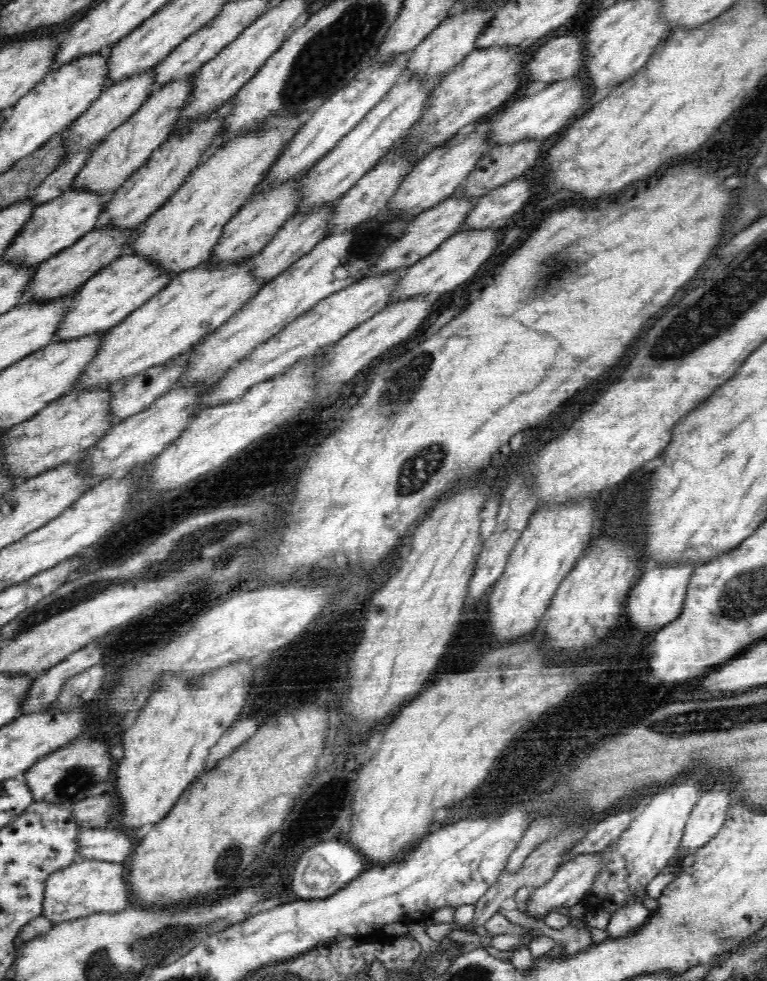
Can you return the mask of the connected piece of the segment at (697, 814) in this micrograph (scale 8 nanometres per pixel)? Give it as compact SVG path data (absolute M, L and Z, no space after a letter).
M716 784L694 805L679 846L680 858L708 844L724 826L730 792L726 784Z

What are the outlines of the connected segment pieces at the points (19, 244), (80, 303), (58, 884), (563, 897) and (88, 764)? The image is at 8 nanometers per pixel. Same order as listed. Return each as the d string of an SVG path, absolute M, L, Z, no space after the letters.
M70 189L63 196L39 205L30 220L24 224L19 236L4 251L1 262L22 267L38 267L64 248L72 246L82 236L98 228L108 198L89 190Z
M136 254L120 256L111 264L92 275L76 292L69 311L60 321L54 341L77 340L80 336L90 336L96 332L107 332L120 324L131 312L143 305L149 298L160 292L172 278L166 275L156 262Z
M79 859L62 870L53 872L45 882L43 915L53 924L100 914L122 912L128 908L127 865L98 860Z
M605 850L596 852L596 854L580 854L580 856L576 856L574 860L563 862L547 883L544 883L540 888L530 891L525 910L526 916L538 920L540 920L540 918L544 919L547 914L552 913L552 908L558 908L558 906L570 908L574 906L574 904L581 902L585 894L592 888L593 880L603 863L601 854L604 851Z
M78 736L74 740L76 744L72 744L72 747L61 748L56 752L50 753L48 758L42 758L31 766L25 774L25 781L28 788L32 791L35 801L45 800L46 802L53 802L54 804L71 805L76 801L84 800L90 790L96 786L96 784L102 784L102 782L108 781L108 772L112 768L112 758L108 754L108 746L100 740L90 740L88 736Z

